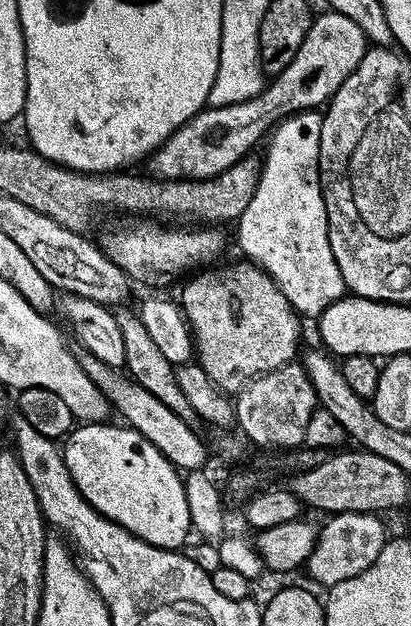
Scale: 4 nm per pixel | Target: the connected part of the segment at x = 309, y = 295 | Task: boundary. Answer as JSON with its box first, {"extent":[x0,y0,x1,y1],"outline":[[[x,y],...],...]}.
{"extent":[235,110,346,316],"outline":[[[306,110],[295,115],[296,147],[292,154],[268,154],[264,158],[264,166],[259,167],[256,179],[256,191],[246,204],[246,208],[235,227],[236,238],[240,241],[240,250],[245,259],[251,260],[265,270],[276,281],[276,286],[286,296],[293,310],[301,316],[319,316],[331,302],[345,297],[346,287],[342,280],[342,272],[338,272],[338,264],[334,260],[334,252],[330,248],[328,221],[326,220],[327,204],[320,189],[320,133],[322,117],[316,110]]]}

